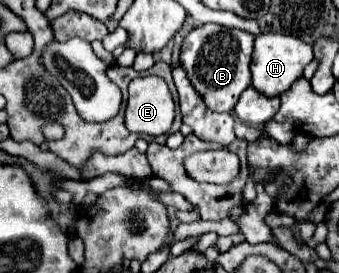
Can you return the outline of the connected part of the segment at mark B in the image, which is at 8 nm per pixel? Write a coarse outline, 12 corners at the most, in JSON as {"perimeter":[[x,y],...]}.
{"perimeter":[[193,29],[181,67],[211,111],[233,111],[251,85],[255,37]]}

